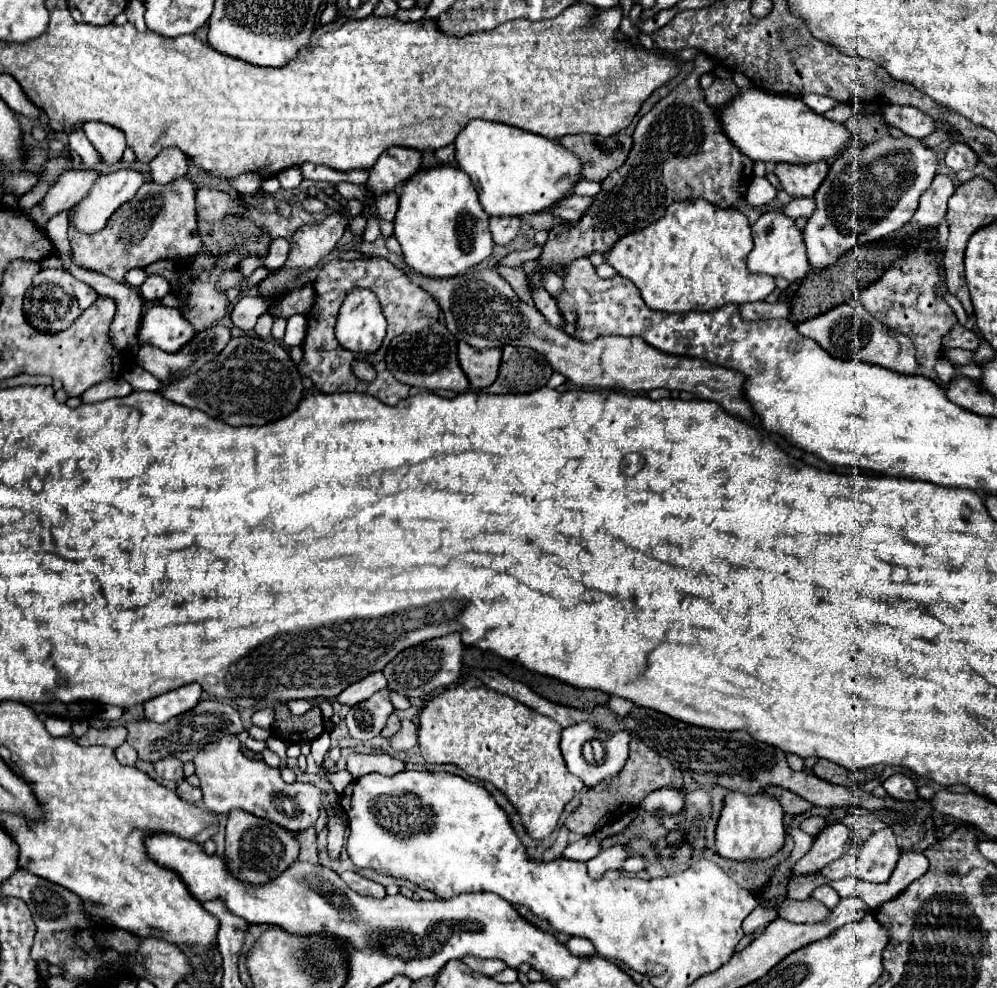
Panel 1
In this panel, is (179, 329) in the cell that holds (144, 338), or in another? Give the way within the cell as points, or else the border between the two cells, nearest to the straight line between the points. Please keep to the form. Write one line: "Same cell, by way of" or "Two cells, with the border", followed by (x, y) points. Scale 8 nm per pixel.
Same cell, by way of (161, 328)

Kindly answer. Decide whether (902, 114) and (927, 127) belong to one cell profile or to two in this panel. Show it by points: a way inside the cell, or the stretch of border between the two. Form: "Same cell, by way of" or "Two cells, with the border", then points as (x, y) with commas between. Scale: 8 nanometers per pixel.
Same cell, by way of (922, 129)

